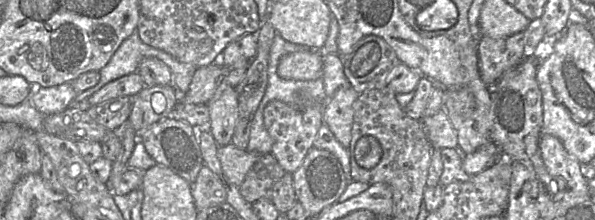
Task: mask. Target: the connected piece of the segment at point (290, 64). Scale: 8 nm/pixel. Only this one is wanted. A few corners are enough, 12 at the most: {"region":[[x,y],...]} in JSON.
{"region":[[309,48],[286,54],[277,74],[285,80],[316,80],[323,55]]}

